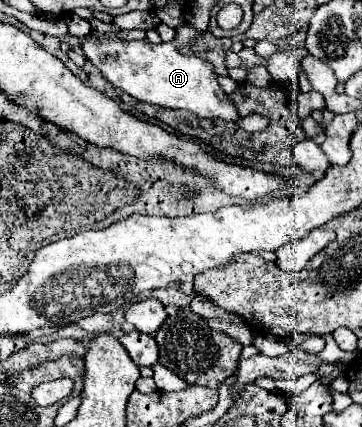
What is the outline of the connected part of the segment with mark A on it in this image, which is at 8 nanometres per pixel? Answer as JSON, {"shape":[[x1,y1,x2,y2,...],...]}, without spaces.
{"shape":[[86,35,82,41,82,53,106,81,138,101,168,109,188,109,198,117,220,117,226,121,238,119,236,107,228,101,216,81,214,67,200,57,182,55,172,43,152,45,150,41,94,39,94,35]]}

